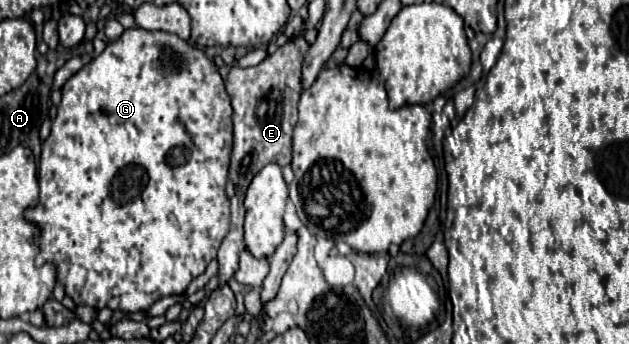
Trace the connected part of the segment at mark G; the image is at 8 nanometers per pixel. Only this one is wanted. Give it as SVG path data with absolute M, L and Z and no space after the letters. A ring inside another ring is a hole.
M132 28L126 30L116 42L110 42L106 46L106 50L102 54L98 54L90 64L86 64L80 72L76 72L62 88L62 102L58 106L58 114L56 120L52 122L52 130L50 136L46 138L46 142L42 144L42 156L40 156L40 168L38 168L38 184L40 184L40 200L36 206L26 208L24 216L28 222L36 224L40 230L38 236L38 246L40 252L36 256L36 264L42 266L46 262L56 266L56 278L58 282L64 286L66 294L76 302L76 304L88 304L96 310L100 310L102 306L110 308L110 310L122 310L122 312L138 312L138 310L150 310L150 306L154 302L158 302L164 296L172 296L172 294L184 294L184 290L188 288L188 284L198 278L208 262L216 256L224 236L228 234L230 228L230 200L226 196L226 176L228 176L228 166L230 166L230 150L232 150L232 120L230 120L230 106L228 110L224 108L208 108L206 106L206 114L216 114L216 124L212 118L210 130L202 136L194 136L190 138L186 132L186 126L182 124L180 118L180 110L178 104L184 102L186 98L200 98L200 100L228 100L228 94L224 90L224 82L220 78L220 74L216 72L214 64L204 56L204 52L196 46L192 46L190 42L180 40L174 34L166 34L166 32L146 32L142 28ZM130 166L138 166L142 168L142 176L130 176L130 172L126 172ZM134 180L134 184L130 186L128 182Z

